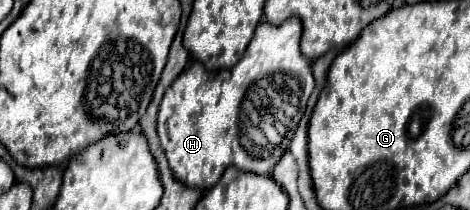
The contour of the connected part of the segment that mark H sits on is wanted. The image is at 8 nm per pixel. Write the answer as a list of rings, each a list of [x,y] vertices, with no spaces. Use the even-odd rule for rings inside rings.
[[[296,17],[282,25],[260,23],[246,53],[232,69],[214,73],[192,63],[166,89],[158,113],[158,137],[178,181],[210,189],[230,165],[258,175],[272,173],[314,91],[310,61],[298,49],[300,37],[302,21]],[[248,141],[258,149],[248,149]]]

